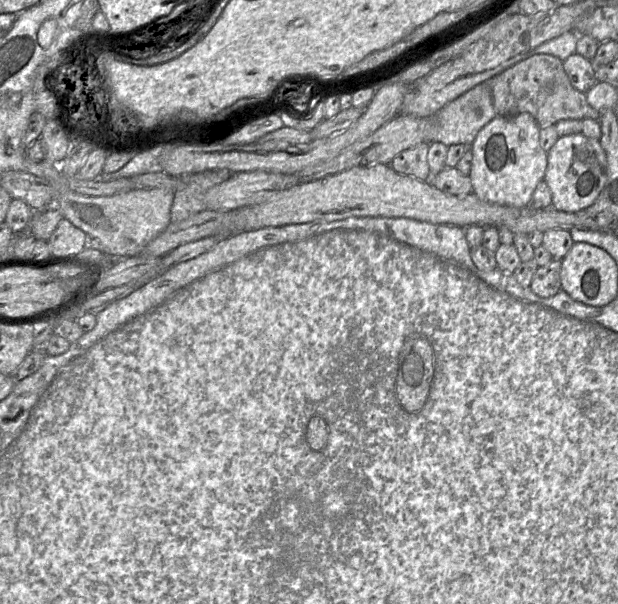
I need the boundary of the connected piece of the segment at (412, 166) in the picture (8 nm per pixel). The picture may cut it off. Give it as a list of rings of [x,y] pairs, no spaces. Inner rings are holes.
[[[422,142],[417,146],[404,150],[391,161],[390,166],[398,173],[413,176],[420,181],[431,178],[427,156],[430,143]]]

